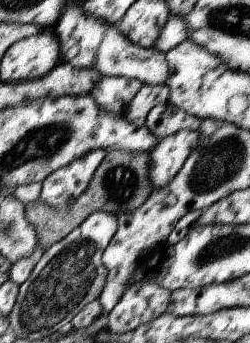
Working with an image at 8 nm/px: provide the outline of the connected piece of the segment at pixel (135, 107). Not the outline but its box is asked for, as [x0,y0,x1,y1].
[124,84,168,128]

